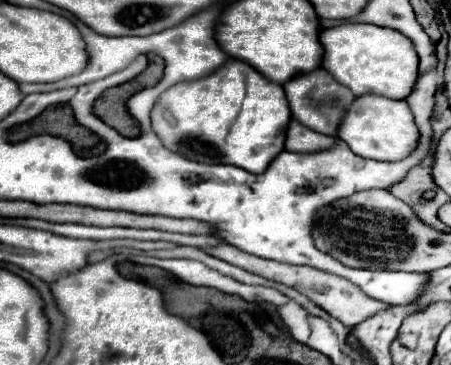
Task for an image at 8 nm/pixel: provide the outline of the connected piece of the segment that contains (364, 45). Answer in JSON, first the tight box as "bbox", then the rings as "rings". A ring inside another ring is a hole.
{"bbox":[321,24,417,100],"rings":[[[343,24],[323,30],[321,44],[325,50],[323,66],[355,96],[381,94],[405,100],[413,92],[413,84],[417,82],[417,52],[413,52],[413,42],[405,34],[369,24]]]}

